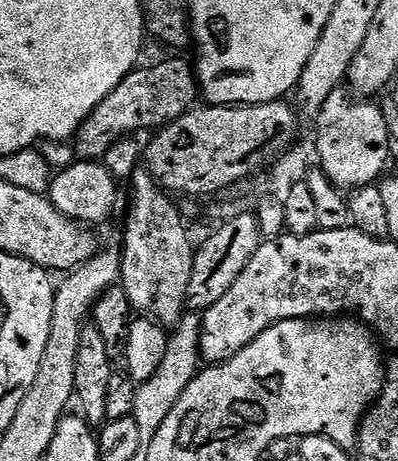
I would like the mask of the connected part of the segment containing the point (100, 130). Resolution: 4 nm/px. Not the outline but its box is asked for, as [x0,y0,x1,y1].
[77,55,200,161]

